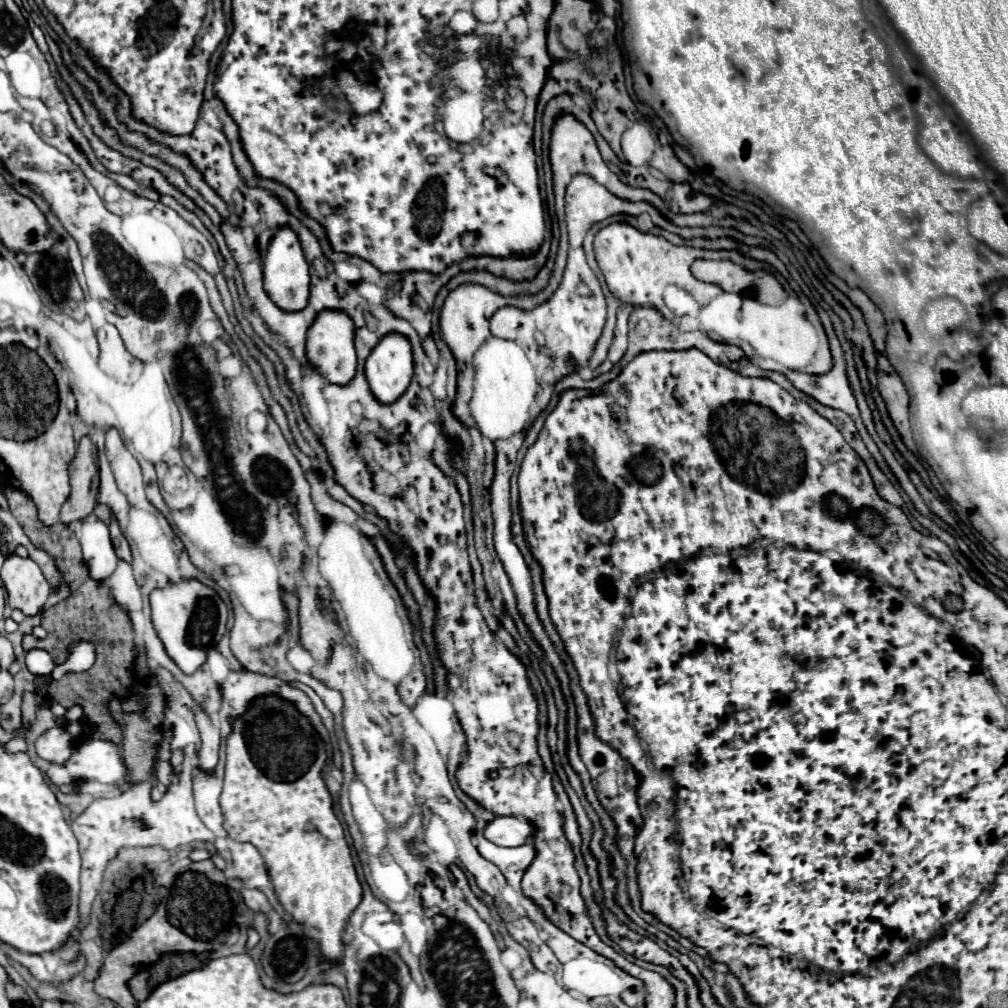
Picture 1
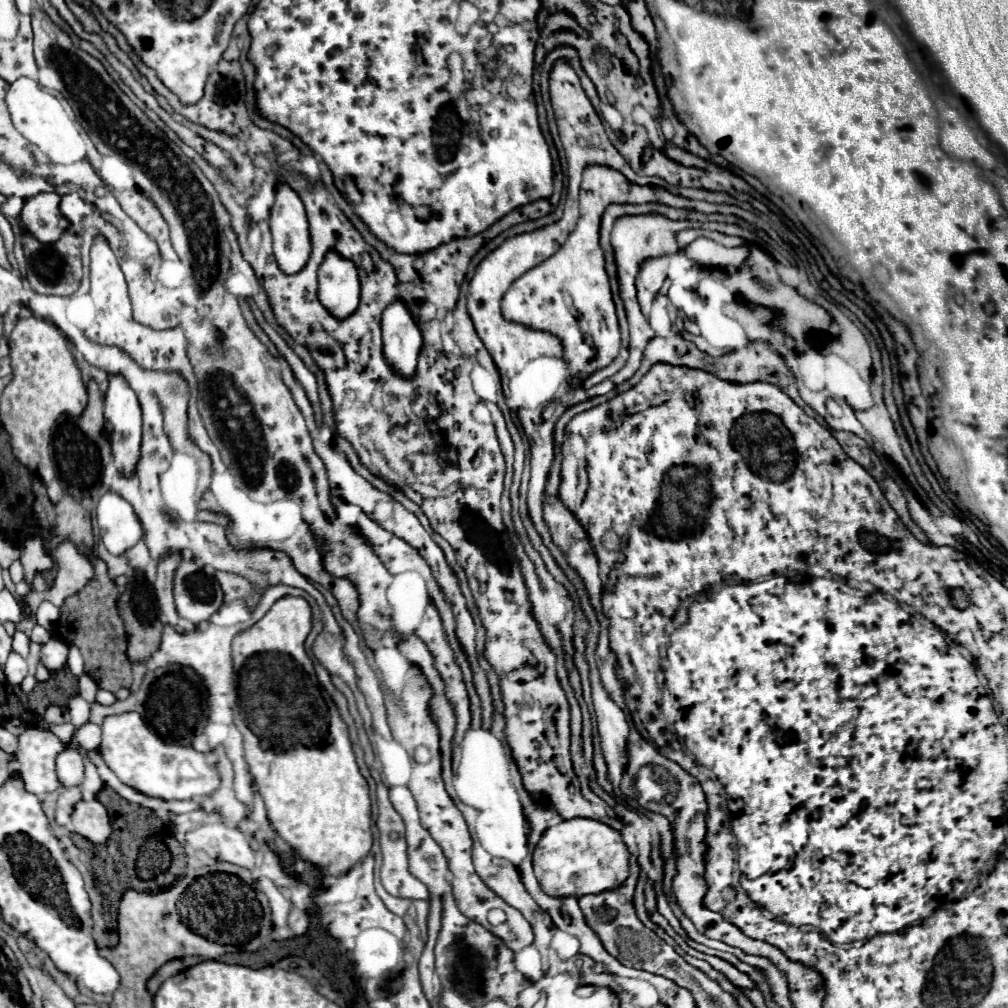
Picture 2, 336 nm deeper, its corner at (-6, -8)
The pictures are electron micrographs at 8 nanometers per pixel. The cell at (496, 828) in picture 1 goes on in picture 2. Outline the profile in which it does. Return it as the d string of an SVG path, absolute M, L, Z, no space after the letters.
M572 818L550 826L534 850L534 872L548 896L554 898L582 898L584 894L598 894L624 886L630 876L630 850L622 834L612 826L592 818Z

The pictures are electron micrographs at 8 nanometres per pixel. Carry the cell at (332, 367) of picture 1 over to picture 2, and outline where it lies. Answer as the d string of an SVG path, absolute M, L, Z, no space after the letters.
M330 250L318 268L320 302L336 316L344 318L356 312L360 300L360 278L356 264L336 250Z

